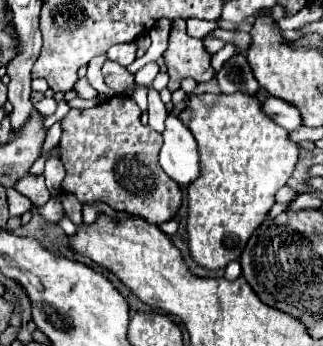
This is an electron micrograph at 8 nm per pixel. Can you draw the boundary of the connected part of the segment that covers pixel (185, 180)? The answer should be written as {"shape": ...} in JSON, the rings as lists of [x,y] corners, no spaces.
{"shape":[[[178,116],[166,118],[164,146],[160,150],[162,170],[180,186],[188,186],[194,176],[200,174],[198,168],[198,150],[192,132],[182,124]]]}

